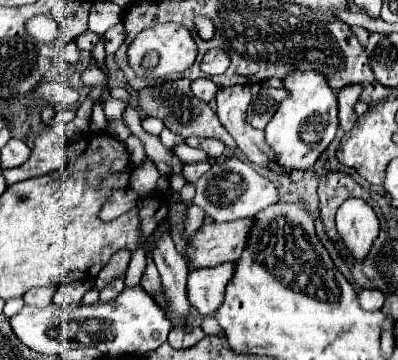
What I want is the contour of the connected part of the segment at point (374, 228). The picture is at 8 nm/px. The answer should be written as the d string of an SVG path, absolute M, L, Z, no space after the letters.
M363 198L345 200L335 218L337 234L355 260L365 260L369 248L379 236L379 220Z

